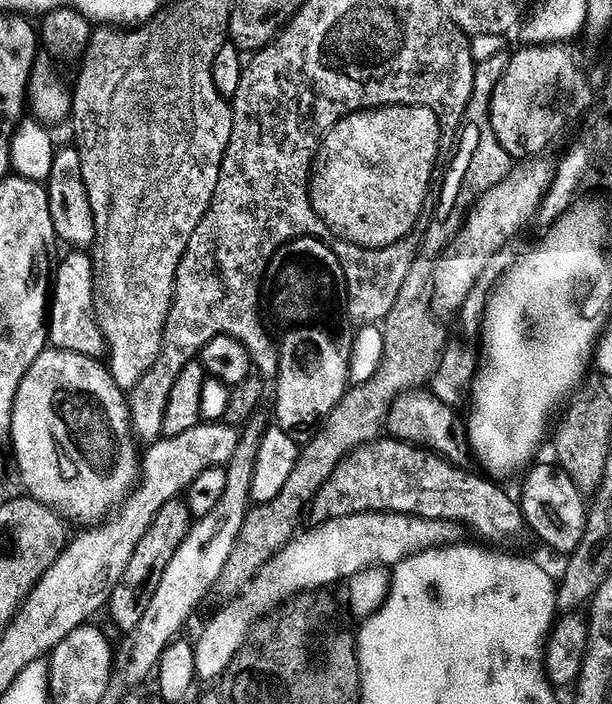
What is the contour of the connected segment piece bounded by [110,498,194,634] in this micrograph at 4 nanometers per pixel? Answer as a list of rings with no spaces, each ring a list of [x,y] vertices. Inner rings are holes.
[[[183,499],[168,501],[158,510],[153,524],[138,543],[126,572],[122,574],[121,580],[112,592],[110,601],[112,620],[122,631],[128,634],[135,633],[139,622],[142,621],[143,612],[148,608],[148,604],[159,588],[159,583],[162,582],[163,575],[166,574],[166,568],[170,566],[171,559],[187,540],[193,525],[192,511],[189,510]]]

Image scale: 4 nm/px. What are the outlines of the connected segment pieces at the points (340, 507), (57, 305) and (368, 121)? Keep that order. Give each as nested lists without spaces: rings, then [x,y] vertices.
[[[380,438],[376,440],[371,446],[363,447],[360,451],[355,453],[355,456],[346,463],[343,463],[339,467],[339,471],[336,472],[334,477],[331,479],[331,485],[334,486],[334,502],[332,504],[334,510],[332,510],[333,515],[346,516],[355,512],[400,512],[402,515],[413,516],[419,518],[421,521],[426,522],[426,520],[449,520],[452,524],[465,524],[468,528],[473,528],[480,536],[485,536],[488,540],[496,540],[499,536],[516,536],[520,532],[520,527],[524,528],[526,524],[526,519],[524,517],[524,509],[520,507],[519,499],[515,495],[511,496],[504,488],[499,488],[492,479],[487,475],[475,476],[472,472],[467,472],[463,466],[457,466],[451,460],[445,459],[439,452],[431,451],[427,447],[421,446],[419,443],[410,444],[414,442],[409,442],[404,438],[397,438],[398,440],[386,440],[387,438]]]
[[[72,252],[59,261],[54,272],[52,315],[49,341],[53,347],[68,348],[84,355],[95,355],[105,345],[99,327],[94,321],[96,310],[96,281],[91,258],[82,252]]]
[[[393,104],[381,107],[378,115],[382,120],[375,124],[375,115],[353,112],[337,121],[327,132],[324,157],[319,166],[328,168],[324,172],[324,204],[332,216],[344,220],[344,232],[350,230],[352,241],[368,240],[368,250],[388,248],[388,242],[396,240],[401,233],[408,231],[409,225],[420,211],[424,191],[429,189],[431,179],[438,174],[436,163],[440,160],[440,140],[442,141],[442,120],[435,108],[422,104]]]

